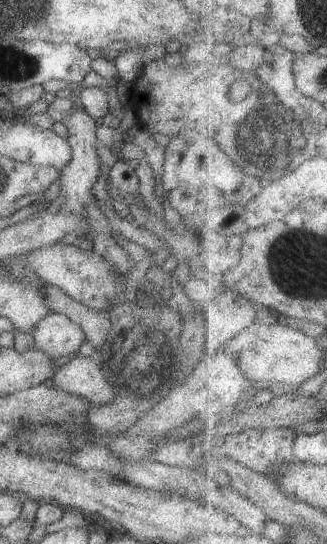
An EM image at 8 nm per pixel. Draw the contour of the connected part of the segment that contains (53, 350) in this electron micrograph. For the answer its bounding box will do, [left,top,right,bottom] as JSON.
[32,312,86,360]

